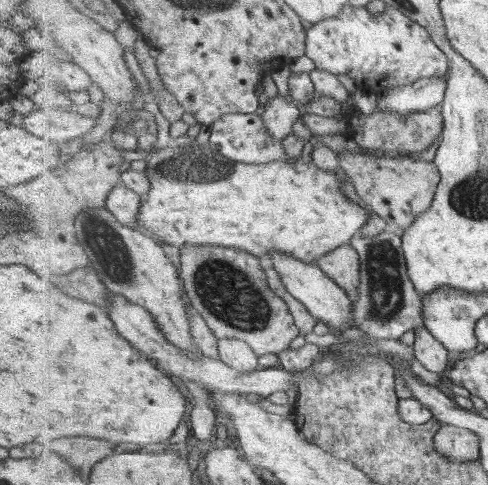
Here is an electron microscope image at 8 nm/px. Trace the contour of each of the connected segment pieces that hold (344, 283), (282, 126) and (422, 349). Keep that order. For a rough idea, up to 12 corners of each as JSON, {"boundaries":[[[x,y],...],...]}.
{"boundaries":[[[345,243],[315,264],[359,300],[361,258]],[[268,100],[262,116],[277,140],[293,134],[301,118],[297,101]],[[425,325],[413,349],[425,369],[446,375],[450,350]]]}

